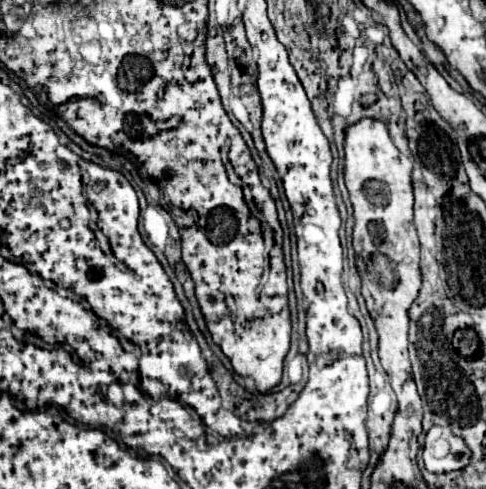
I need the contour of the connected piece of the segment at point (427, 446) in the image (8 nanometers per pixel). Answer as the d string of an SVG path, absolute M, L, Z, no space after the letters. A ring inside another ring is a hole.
M432 427L424 443L424 465L432 473L450 473L464 469L470 463L470 449L462 437L444 433L440 427Z

